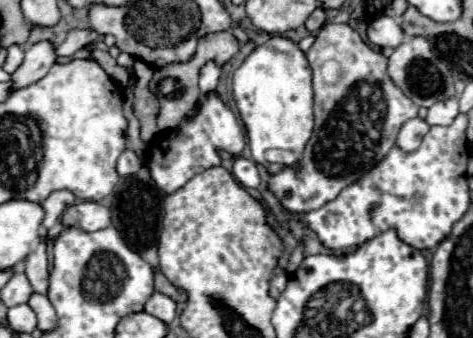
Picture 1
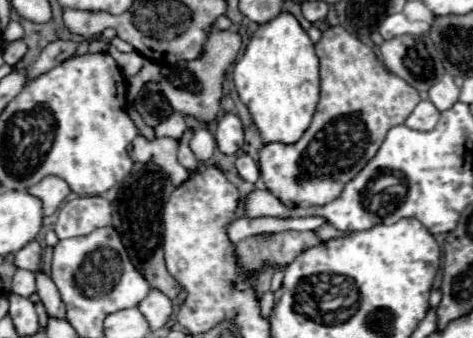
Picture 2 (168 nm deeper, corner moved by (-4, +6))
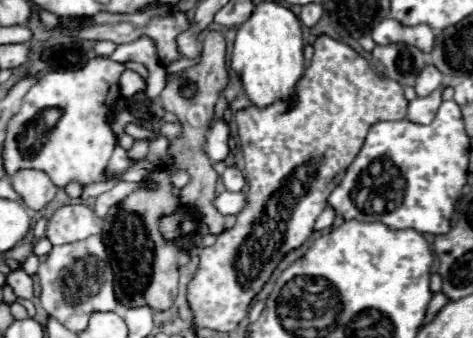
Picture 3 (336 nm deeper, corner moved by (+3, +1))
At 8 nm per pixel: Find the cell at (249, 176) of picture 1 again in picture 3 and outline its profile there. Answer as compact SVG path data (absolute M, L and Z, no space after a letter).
M232 165L232 167L228 167L228 169L224 171L222 181L224 181L224 185L226 185L226 191L242 191L242 187L244 187L244 183L246 183L242 171L240 171L236 165Z

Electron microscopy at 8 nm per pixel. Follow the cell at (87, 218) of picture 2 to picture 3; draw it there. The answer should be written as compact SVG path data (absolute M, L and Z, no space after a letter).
M64 205L48 221L46 237L52 245L82 241L102 231L102 219L86 205Z

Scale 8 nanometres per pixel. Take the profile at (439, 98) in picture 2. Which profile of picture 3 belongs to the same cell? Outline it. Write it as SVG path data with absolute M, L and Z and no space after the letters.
M426 65L424 71L418 75L416 79L416 93L418 97L424 97L424 95L430 95L432 91L436 91L436 87L442 87L444 83L444 75L440 75L440 71L436 71L434 65Z

